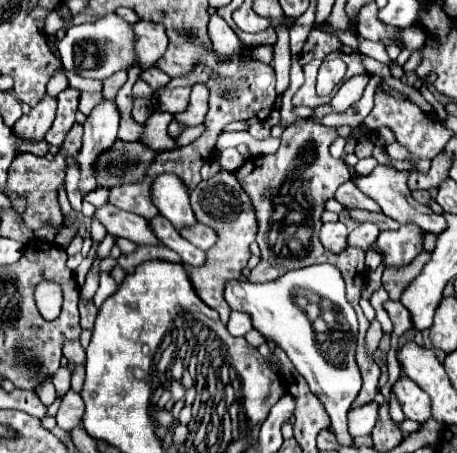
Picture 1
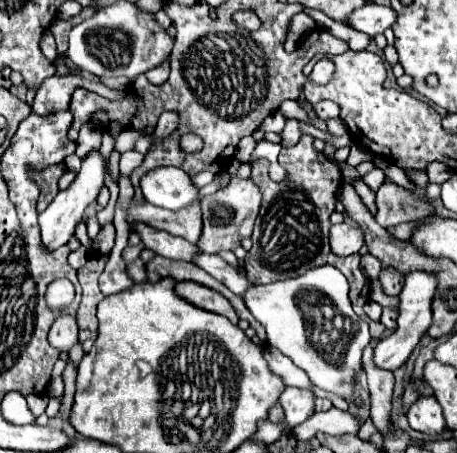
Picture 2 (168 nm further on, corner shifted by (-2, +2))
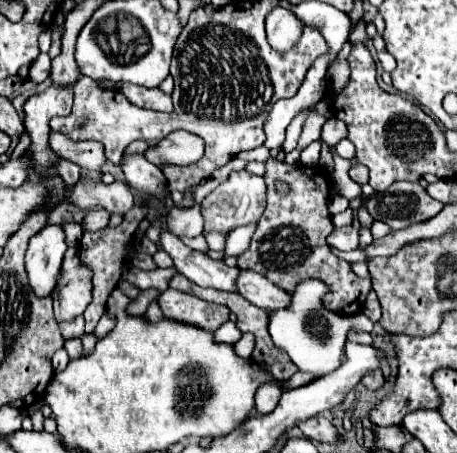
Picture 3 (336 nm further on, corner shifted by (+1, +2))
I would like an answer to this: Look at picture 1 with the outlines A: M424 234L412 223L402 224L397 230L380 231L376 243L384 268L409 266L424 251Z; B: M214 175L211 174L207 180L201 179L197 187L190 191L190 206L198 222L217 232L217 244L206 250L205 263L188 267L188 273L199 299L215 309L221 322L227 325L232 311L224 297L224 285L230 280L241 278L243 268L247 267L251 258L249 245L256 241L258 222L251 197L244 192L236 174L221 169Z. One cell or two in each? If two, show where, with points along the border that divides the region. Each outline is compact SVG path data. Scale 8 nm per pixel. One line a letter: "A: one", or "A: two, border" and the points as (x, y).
A: one
B: one

